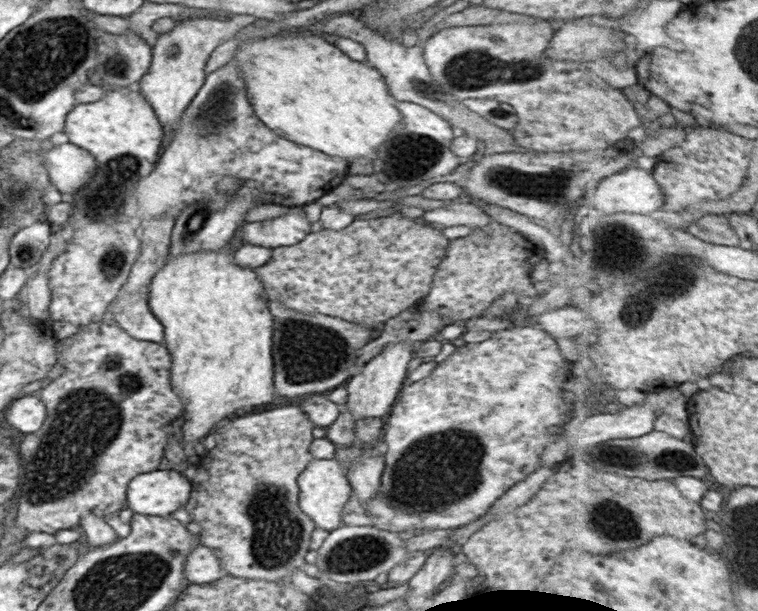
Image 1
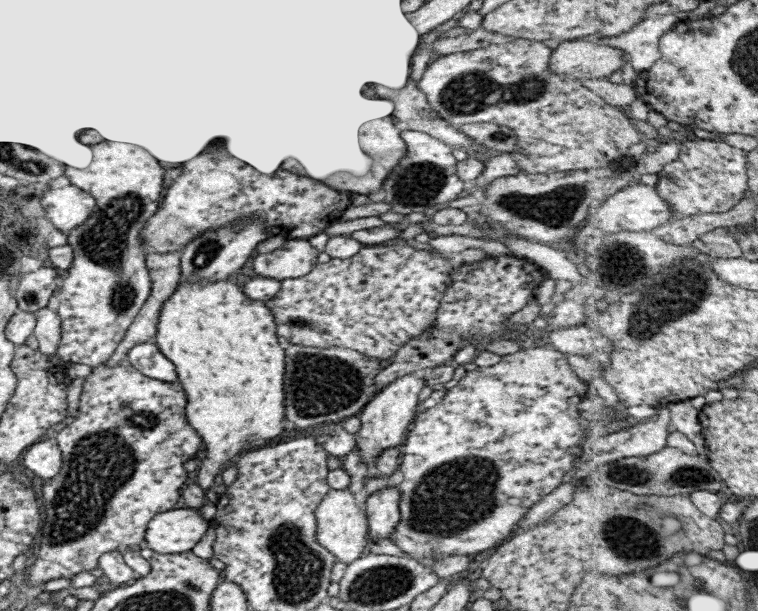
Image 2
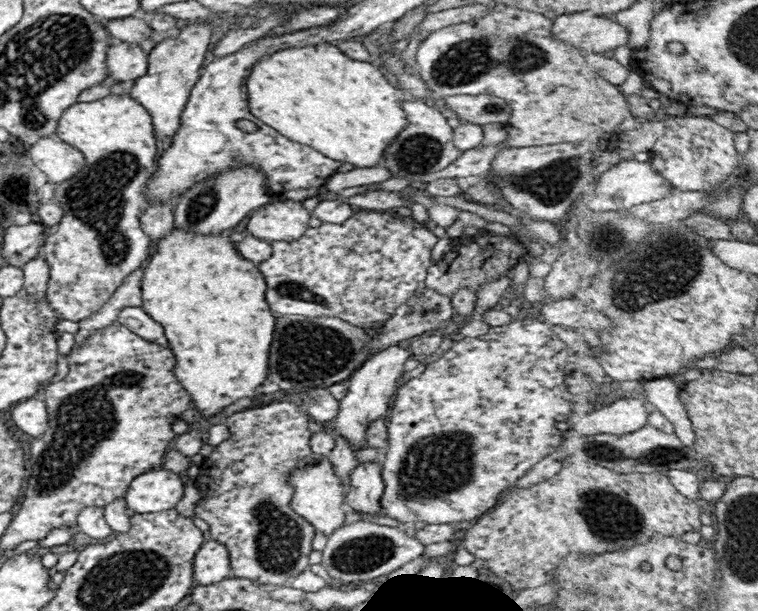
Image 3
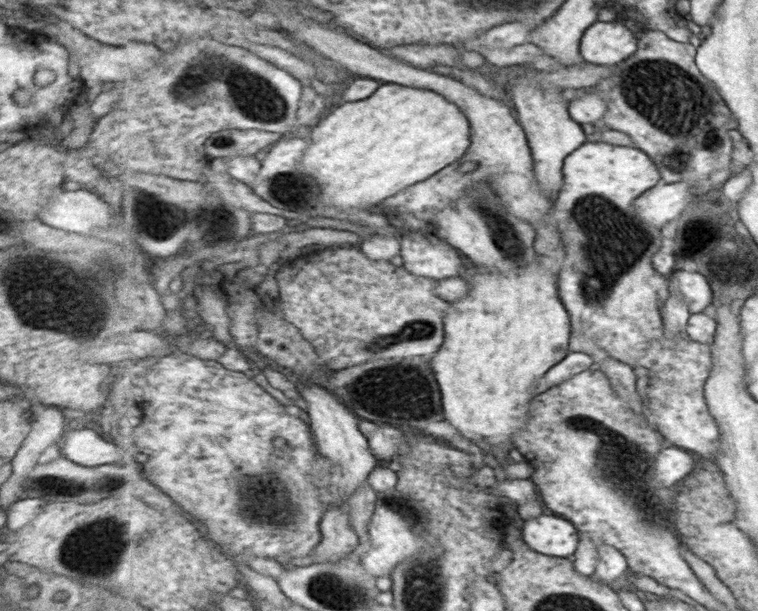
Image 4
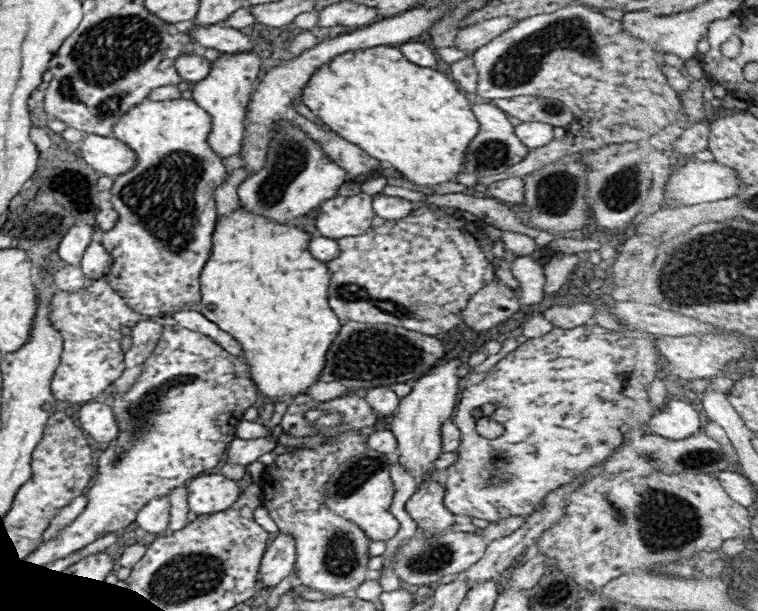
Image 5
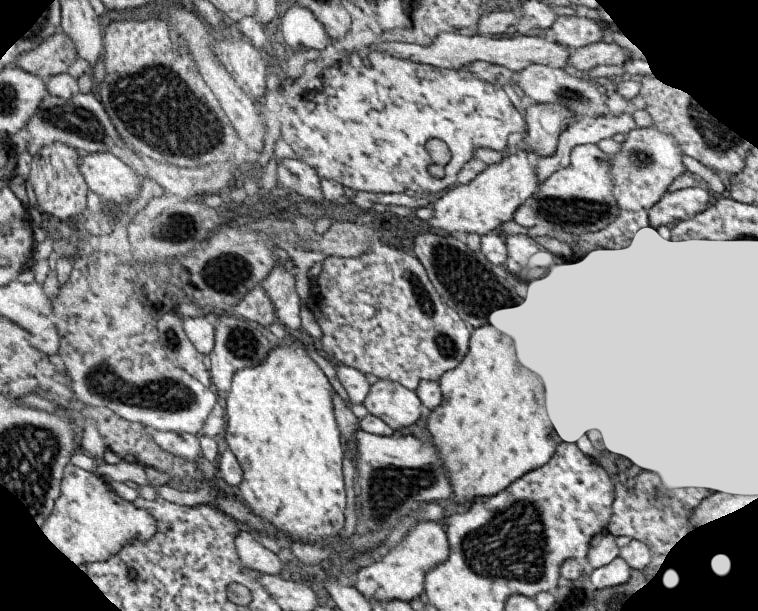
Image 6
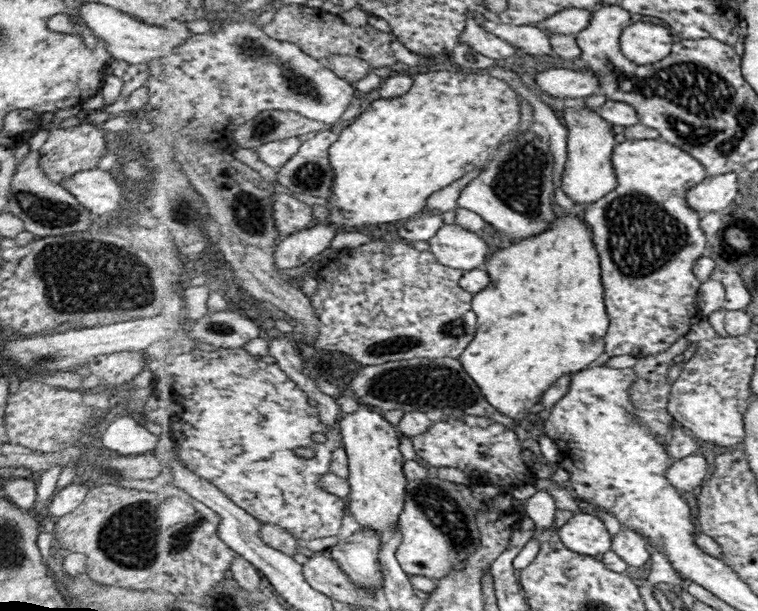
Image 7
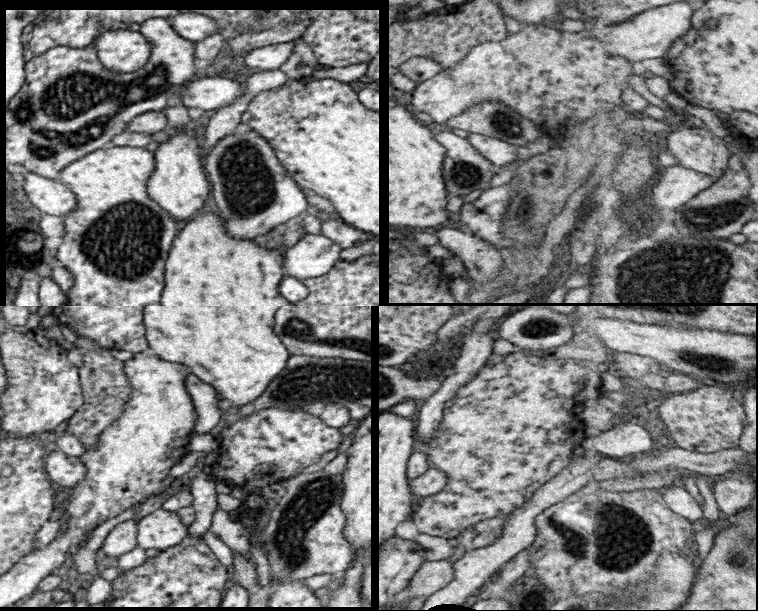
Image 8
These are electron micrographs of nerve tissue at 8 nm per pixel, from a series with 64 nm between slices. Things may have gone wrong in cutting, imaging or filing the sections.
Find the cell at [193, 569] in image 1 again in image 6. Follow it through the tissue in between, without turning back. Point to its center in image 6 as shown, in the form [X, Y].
[673, 206]

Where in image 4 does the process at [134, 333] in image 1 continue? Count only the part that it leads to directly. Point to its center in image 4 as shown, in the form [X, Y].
[573, 363]

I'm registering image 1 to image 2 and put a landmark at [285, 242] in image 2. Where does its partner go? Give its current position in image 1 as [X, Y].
[280, 209]

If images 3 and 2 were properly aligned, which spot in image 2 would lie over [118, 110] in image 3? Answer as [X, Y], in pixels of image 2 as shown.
[124, 151]

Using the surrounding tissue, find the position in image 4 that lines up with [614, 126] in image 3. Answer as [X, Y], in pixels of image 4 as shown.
[101, 157]

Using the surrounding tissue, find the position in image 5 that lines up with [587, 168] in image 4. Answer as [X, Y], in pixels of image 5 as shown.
[187, 125]

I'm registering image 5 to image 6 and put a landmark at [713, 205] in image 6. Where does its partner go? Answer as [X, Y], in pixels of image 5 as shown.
[257, 581]

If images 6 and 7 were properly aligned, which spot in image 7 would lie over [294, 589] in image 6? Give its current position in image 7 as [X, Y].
[530, 49]

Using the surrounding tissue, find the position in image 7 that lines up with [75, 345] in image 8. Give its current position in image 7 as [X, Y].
[674, 351]

